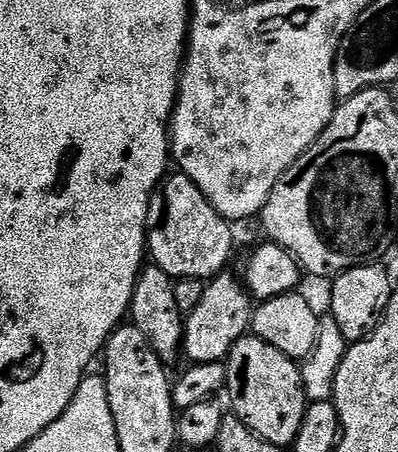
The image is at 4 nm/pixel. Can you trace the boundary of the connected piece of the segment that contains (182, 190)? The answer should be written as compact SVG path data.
M172 173L162 184L164 191L164 216L160 228L149 230L147 254L158 269L162 269L173 281L177 279L213 279L225 270L232 255L232 227L206 201L202 189L182 173Z

